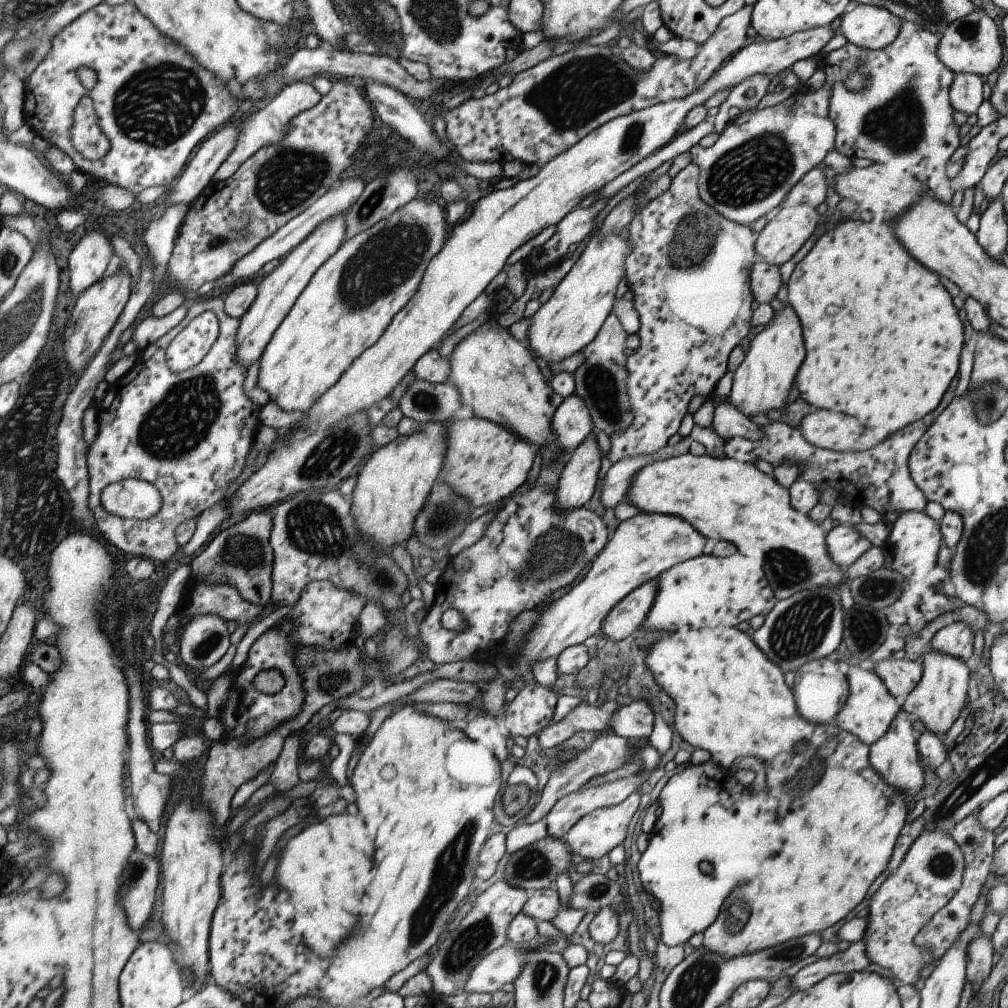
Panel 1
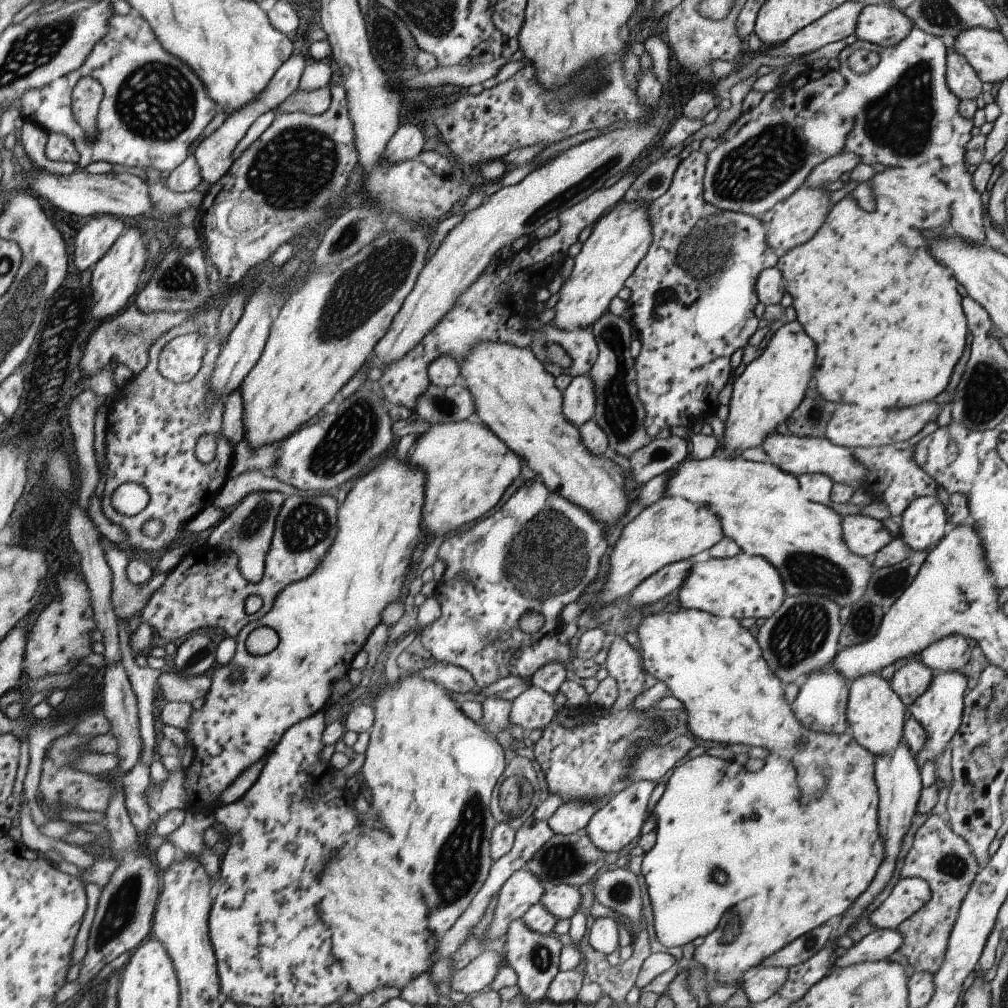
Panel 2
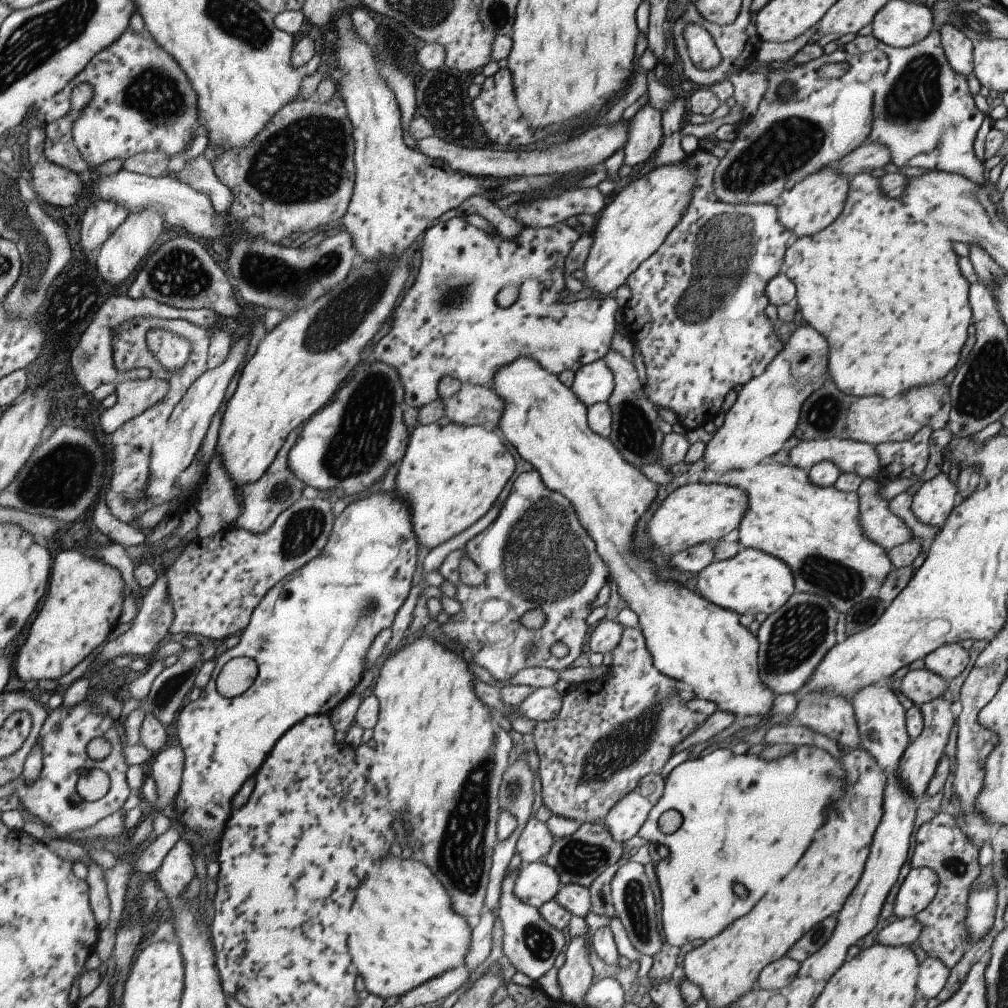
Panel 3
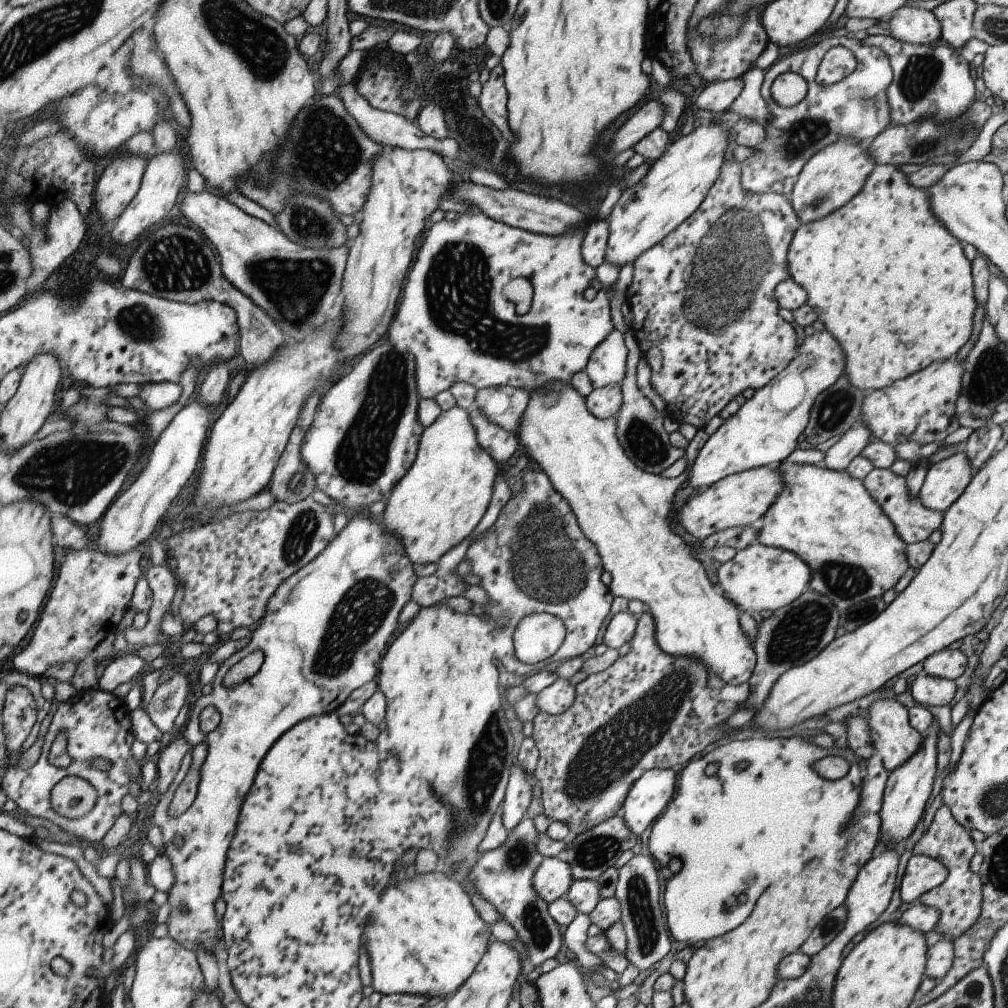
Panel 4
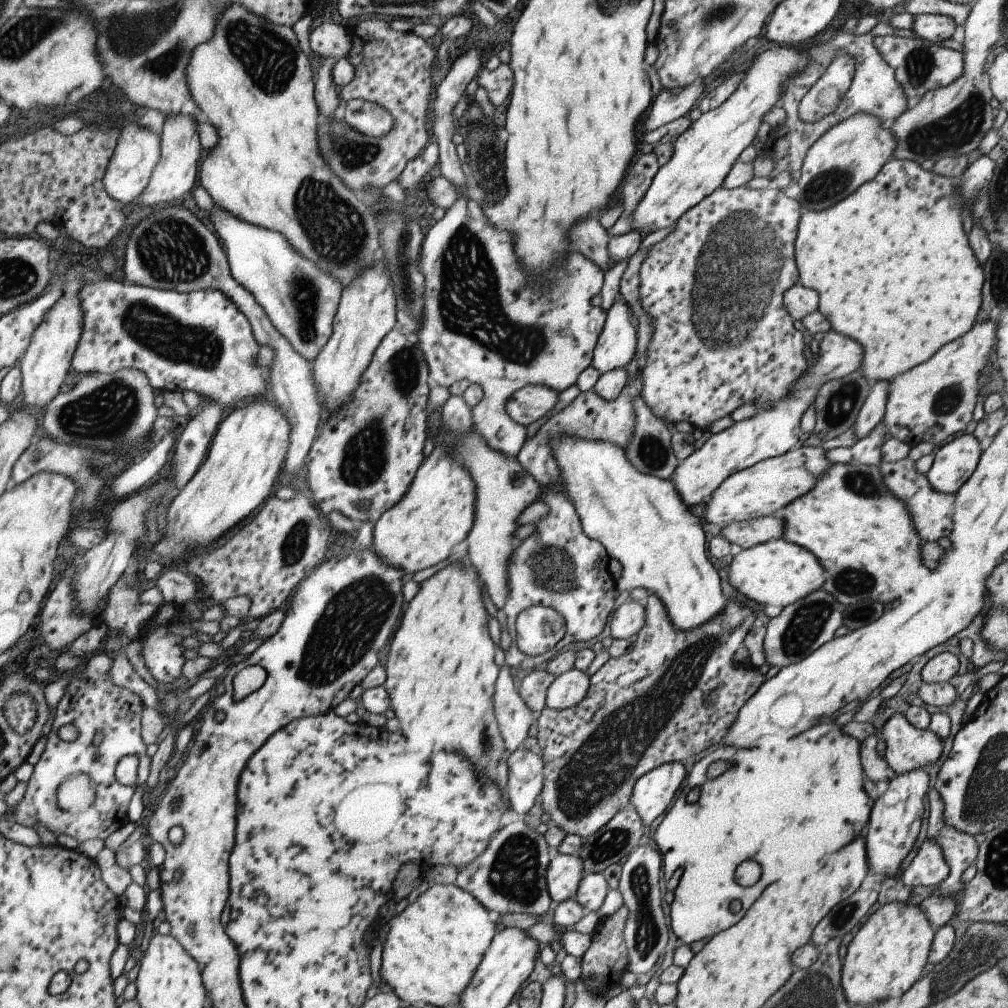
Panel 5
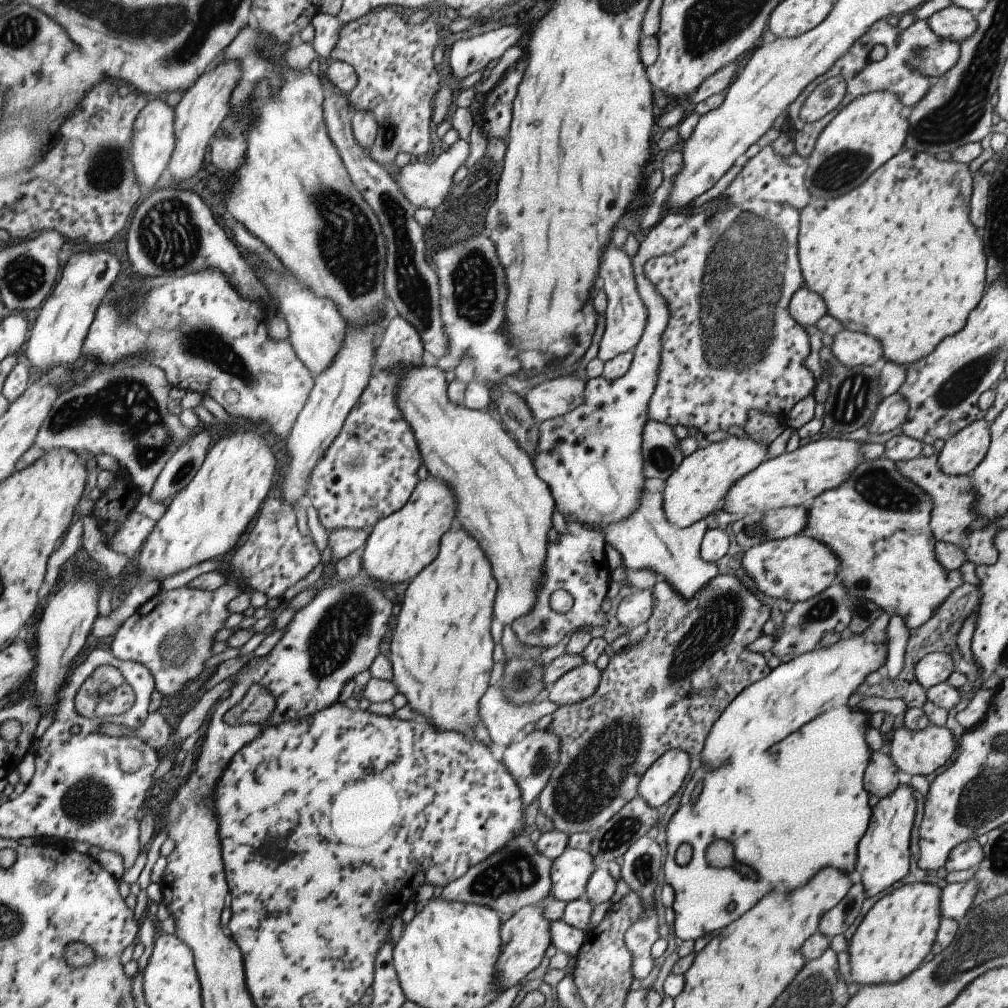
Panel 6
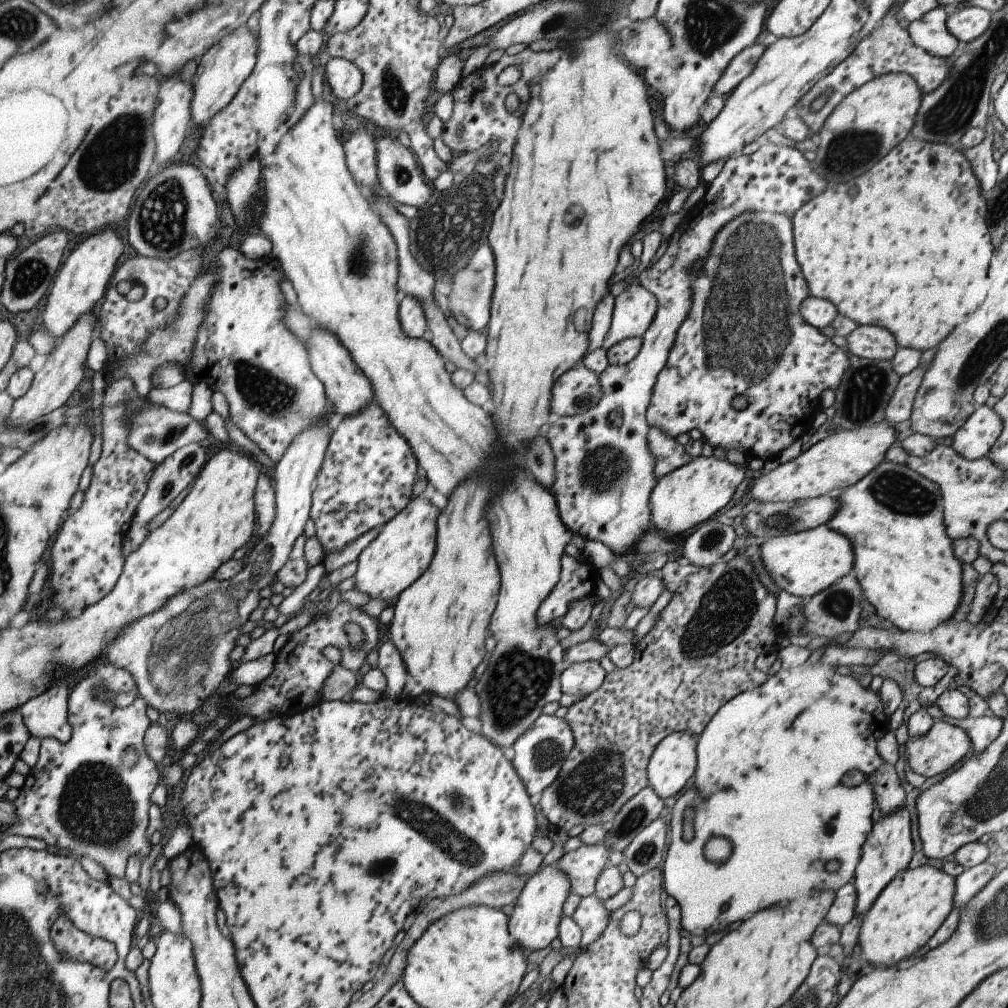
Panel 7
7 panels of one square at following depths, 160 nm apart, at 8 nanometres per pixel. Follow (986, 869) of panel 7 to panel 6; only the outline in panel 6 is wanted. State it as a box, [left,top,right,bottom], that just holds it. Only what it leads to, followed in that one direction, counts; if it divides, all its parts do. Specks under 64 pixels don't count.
[940,876,978,921]

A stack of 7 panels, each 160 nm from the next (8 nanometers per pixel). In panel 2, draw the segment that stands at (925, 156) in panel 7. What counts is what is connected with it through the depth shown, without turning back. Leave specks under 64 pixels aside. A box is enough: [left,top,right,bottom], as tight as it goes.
[776,193,967,408]

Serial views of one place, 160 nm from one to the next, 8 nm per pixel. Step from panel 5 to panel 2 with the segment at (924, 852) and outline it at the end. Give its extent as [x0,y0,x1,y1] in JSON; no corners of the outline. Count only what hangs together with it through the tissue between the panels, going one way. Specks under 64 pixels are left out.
[870,877,930,929]

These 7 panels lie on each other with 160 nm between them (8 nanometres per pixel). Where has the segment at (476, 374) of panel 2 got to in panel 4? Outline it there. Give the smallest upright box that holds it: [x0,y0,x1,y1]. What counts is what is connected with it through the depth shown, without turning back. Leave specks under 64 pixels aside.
[517,381,755,686]

